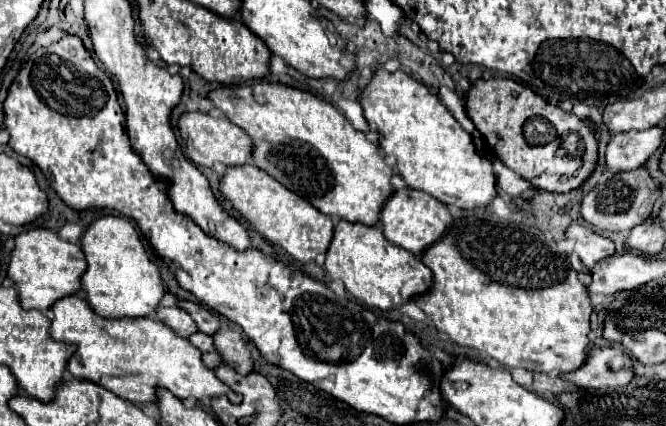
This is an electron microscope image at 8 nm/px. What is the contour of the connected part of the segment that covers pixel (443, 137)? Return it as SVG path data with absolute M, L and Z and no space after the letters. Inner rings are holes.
M378 70L362 90L360 104L370 130L380 136L380 148L396 158L396 168L410 188L434 190L426 194L460 210L484 210L496 198L492 160L478 154L472 136L422 82L402 70L394 74Z

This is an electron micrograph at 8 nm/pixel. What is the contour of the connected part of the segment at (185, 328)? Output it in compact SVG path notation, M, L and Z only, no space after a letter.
M160 306L160 308L156 310L156 316L158 316L158 320L162 320L166 326L170 326L170 328L172 328L178 336L182 336L182 338L190 338L192 334L198 332L198 326L196 326L196 322L190 318L190 314L184 312L182 308L178 308L178 306L174 306L174 308L164 308L164 306Z

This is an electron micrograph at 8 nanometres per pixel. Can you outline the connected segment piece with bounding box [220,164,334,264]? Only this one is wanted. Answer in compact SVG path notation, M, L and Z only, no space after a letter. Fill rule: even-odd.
M254 164L228 168L220 180L220 190L256 232L260 232L270 244L284 248L296 262L314 262L318 254L324 254L328 250L334 234L334 220L318 212L312 204L308 204L292 190L284 188L278 180L274 180Z

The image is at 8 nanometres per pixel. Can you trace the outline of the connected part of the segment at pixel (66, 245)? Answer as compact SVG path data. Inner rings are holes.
M46 228L28 230L16 236L16 248L8 262L8 278L14 280L20 292L20 304L26 310L50 310L56 300L82 290L80 278L86 272L86 258L78 244L62 240L56 232Z

